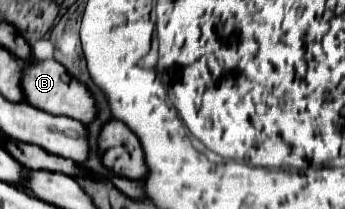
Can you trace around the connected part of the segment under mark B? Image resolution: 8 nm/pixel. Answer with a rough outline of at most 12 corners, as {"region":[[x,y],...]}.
{"region":[[58,61],[22,69],[30,105],[84,125],[92,91]]}

